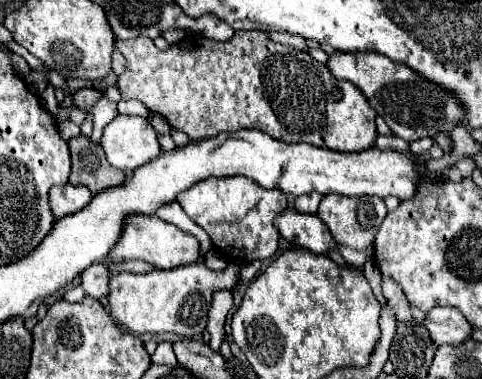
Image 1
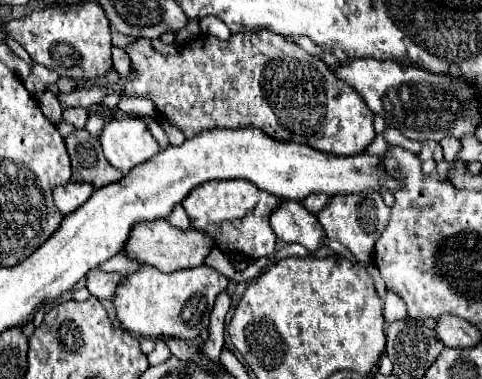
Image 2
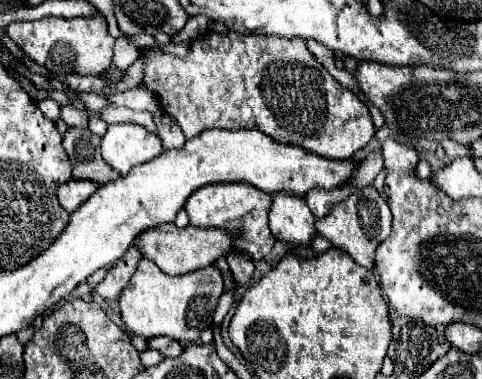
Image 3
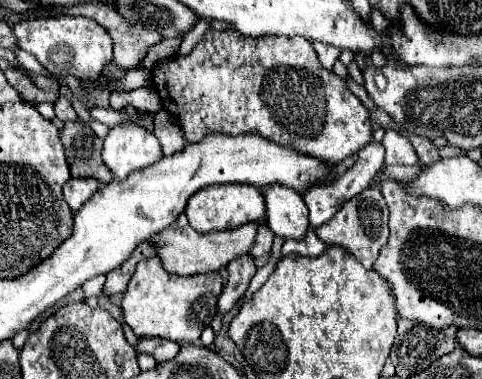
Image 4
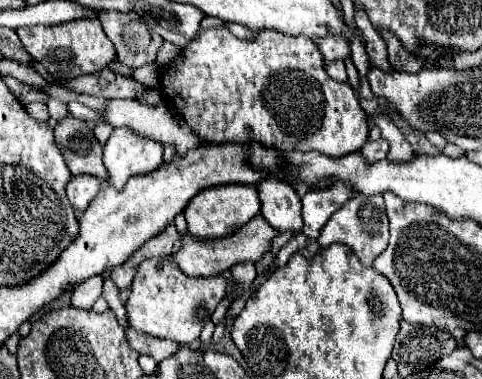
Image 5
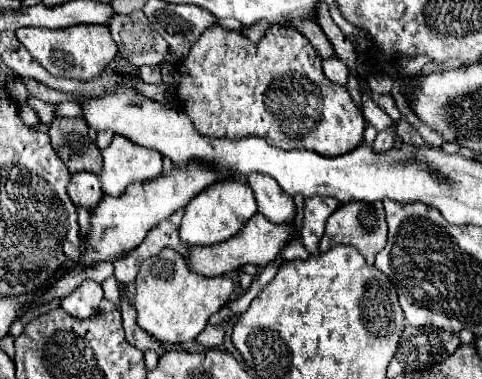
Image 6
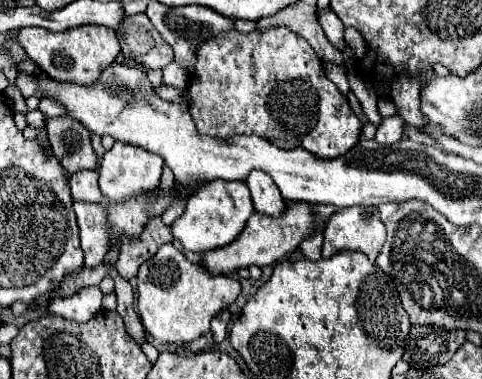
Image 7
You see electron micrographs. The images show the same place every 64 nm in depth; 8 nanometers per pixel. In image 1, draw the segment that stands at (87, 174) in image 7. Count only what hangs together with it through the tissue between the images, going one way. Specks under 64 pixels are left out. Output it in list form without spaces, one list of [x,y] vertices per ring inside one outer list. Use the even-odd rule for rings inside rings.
[[[74,184],[52,186],[52,192],[48,192],[48,196],[50,196],[52,212],[56,218],[74,214],[92,200],[92,192],[88,192],[88,188],[74,186]]]

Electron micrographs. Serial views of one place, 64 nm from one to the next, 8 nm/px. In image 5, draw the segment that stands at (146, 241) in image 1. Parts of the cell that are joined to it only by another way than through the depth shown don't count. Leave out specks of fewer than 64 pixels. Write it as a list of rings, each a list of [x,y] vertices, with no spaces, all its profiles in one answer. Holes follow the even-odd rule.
[[[262,214],[254,216],[240,232],[234,232],[234,236],[226,236],[224,240],[192,240],[192,236],[184,234],[182,236],[182,250],[178,254],[172,254],[176,264],[182,268],[184,274],[188,276],[216,276],[228,272],[234,264],[240,262],[258,262],[262,260],[270,250],[272,250],[272,240],[280,232],[274,230]]]

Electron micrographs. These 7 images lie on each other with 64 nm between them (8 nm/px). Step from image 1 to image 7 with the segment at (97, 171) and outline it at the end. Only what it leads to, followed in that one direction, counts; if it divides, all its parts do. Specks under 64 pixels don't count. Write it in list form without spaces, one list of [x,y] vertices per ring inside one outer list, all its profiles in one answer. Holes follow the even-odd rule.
[[[58,116],[46,118],[46,130],[48,138],[52,140],[54,156],[70,174],[78,170],[98,168],[96,154],[90,142],[90,132],[82,124],[76,124],[68,116]]]

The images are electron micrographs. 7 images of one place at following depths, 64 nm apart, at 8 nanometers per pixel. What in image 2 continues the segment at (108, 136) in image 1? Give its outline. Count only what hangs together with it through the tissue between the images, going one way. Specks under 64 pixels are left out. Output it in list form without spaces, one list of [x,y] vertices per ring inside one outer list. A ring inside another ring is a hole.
[[[114,118],[100,134],[100,144],[106,160],[128,174],[136,164],[150,160],[160,152],[160,144],[150,134],[140,118]]]

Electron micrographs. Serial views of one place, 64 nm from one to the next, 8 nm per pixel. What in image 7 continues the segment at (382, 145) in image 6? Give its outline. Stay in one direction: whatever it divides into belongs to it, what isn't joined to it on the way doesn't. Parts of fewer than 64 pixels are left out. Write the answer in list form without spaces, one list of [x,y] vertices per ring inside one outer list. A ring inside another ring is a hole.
[[[400,116],[384,118],[384,120],[378,124],[376,140],[378,140],[380,144],[396,144],[396,142],[402,138],[402,130],[404,130],[404,120],[402,120]]]

